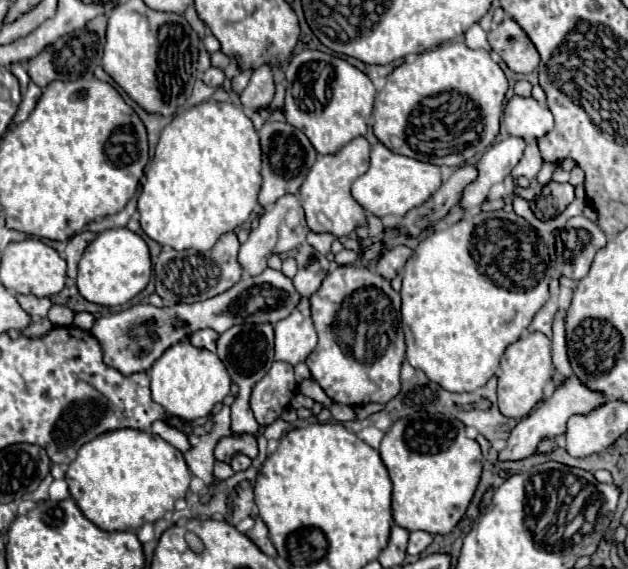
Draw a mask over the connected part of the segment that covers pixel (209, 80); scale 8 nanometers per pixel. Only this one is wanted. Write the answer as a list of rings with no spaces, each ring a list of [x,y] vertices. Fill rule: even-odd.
[[[209,68],[209,70],[201,76],[201,80],[203,80],[207,86],[211,86],[211,88],[219,88],[219,86],[223,84],[223,80],[225,80],[225,74],[223,74],[223,70],[219,70],[219,68]]]

